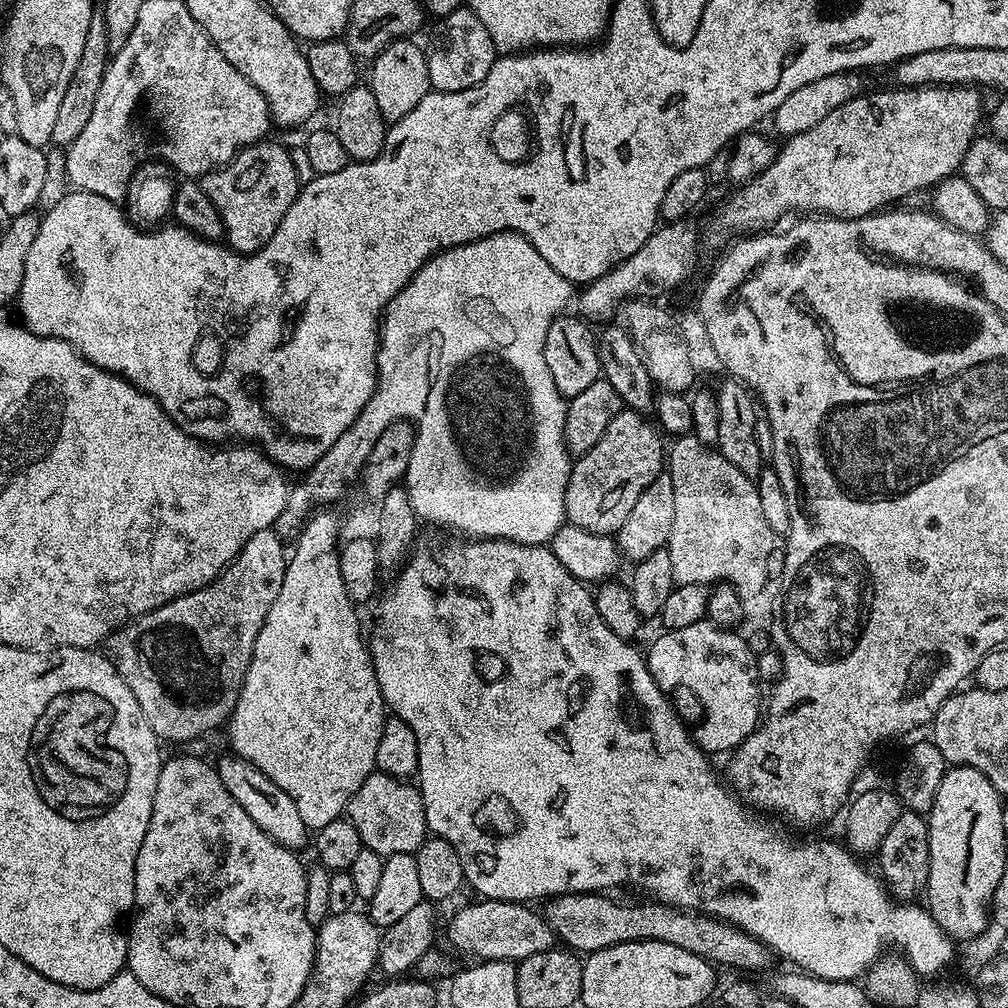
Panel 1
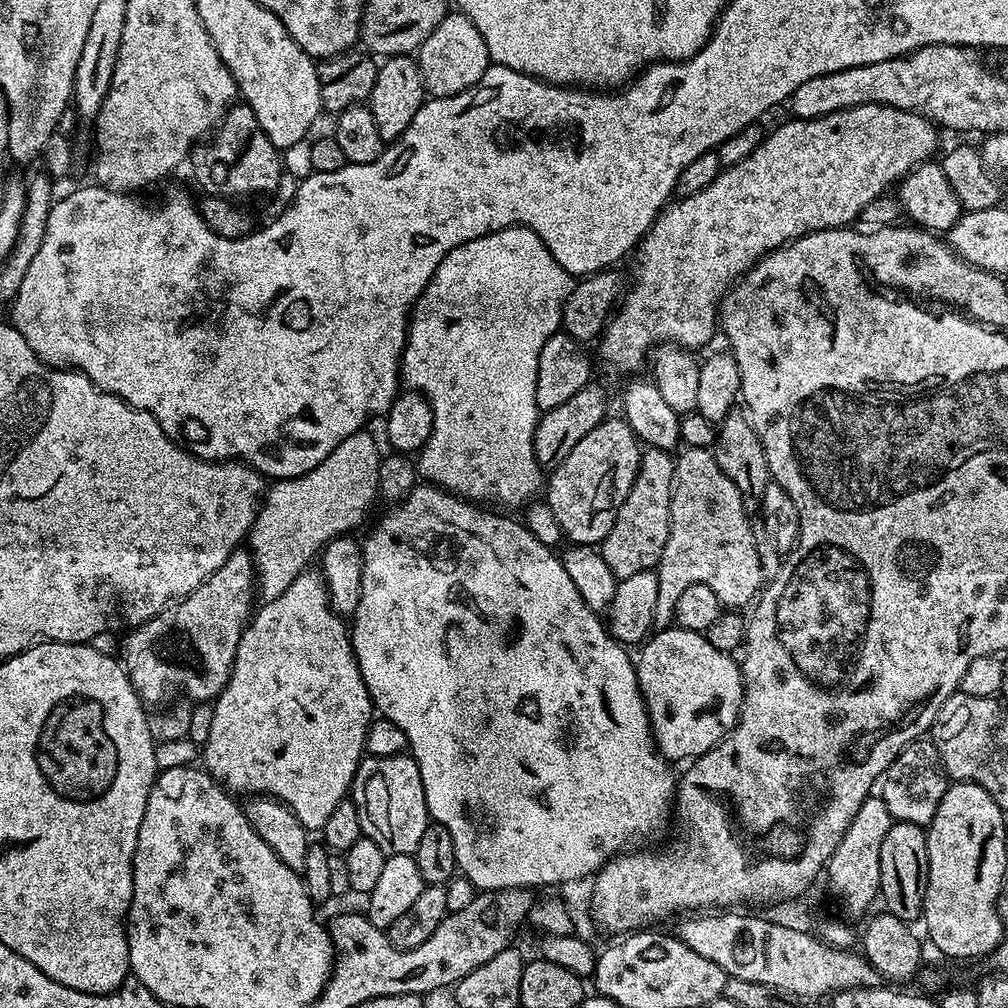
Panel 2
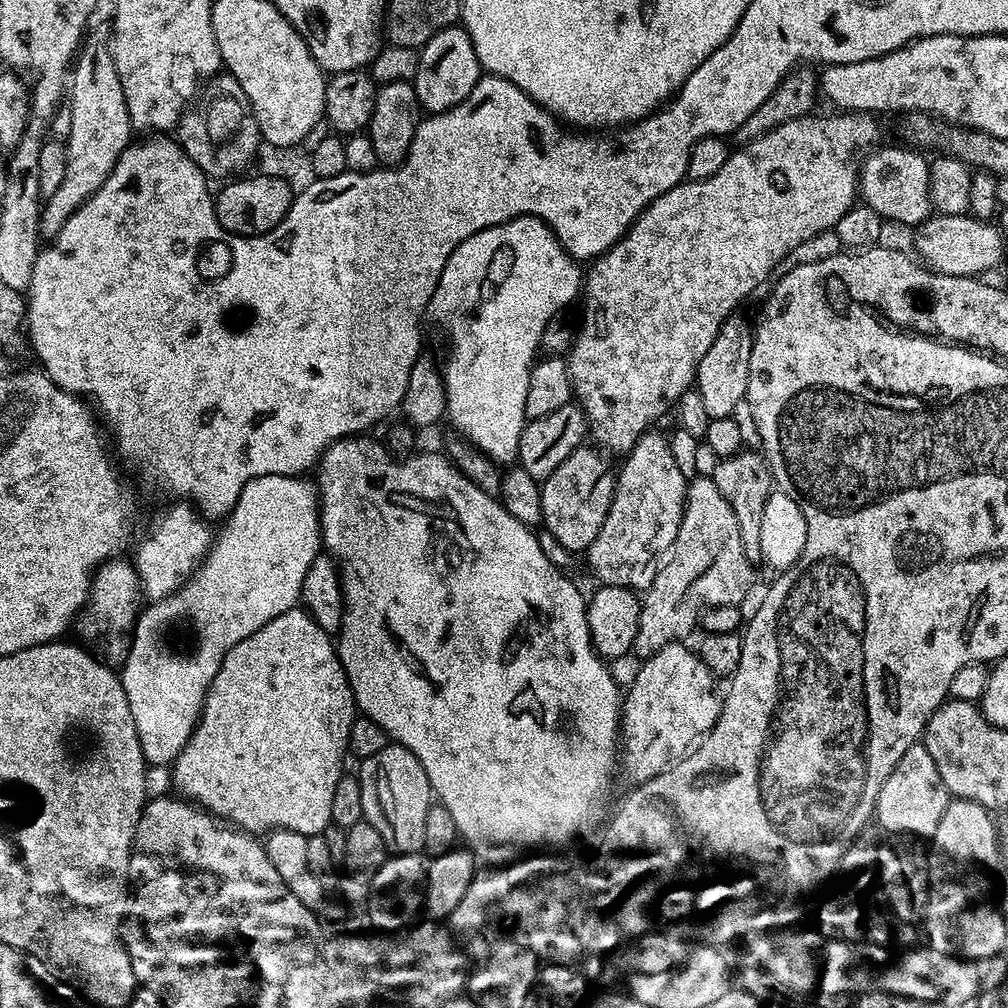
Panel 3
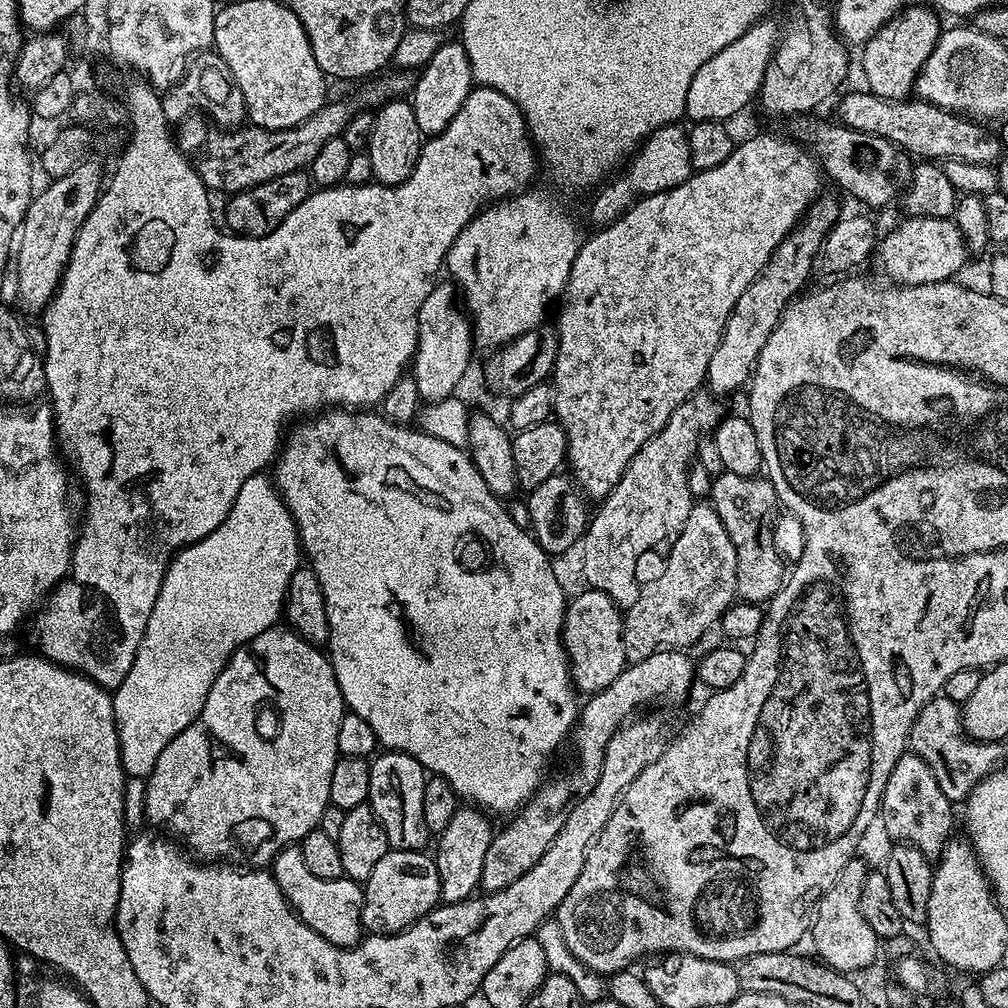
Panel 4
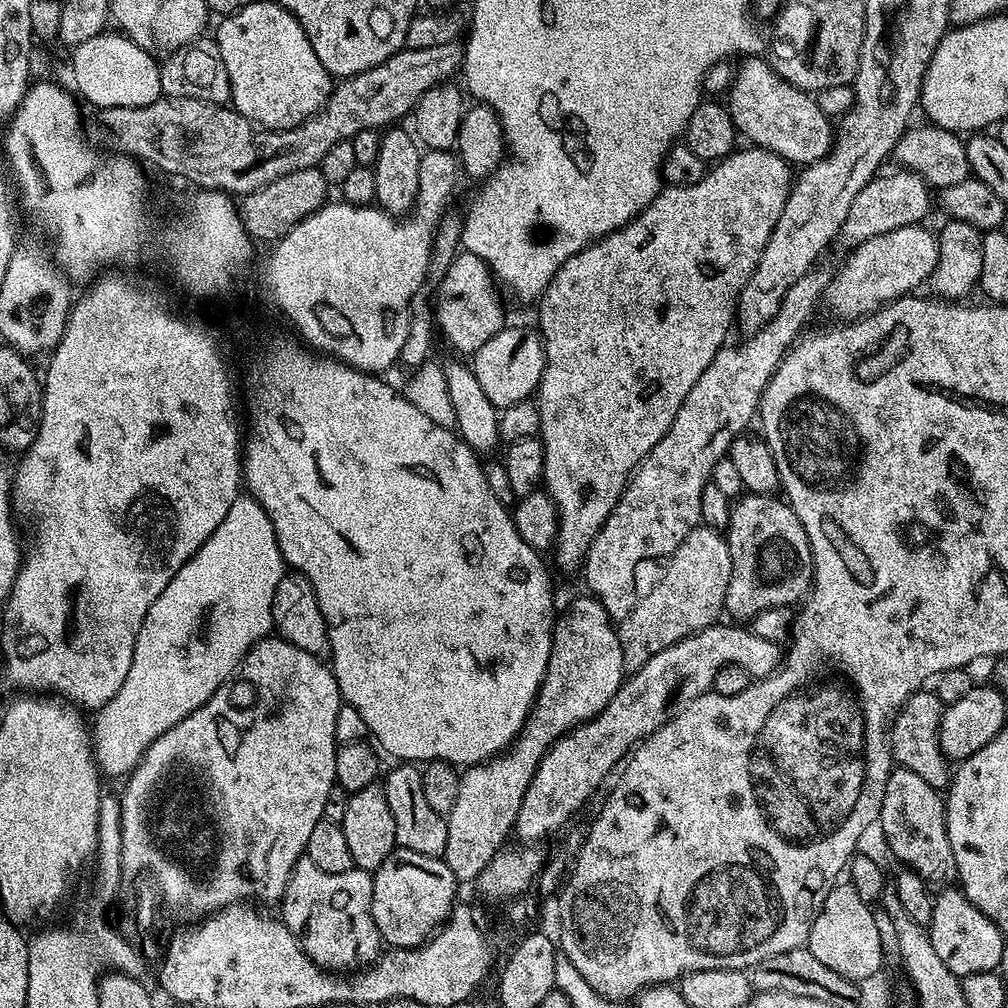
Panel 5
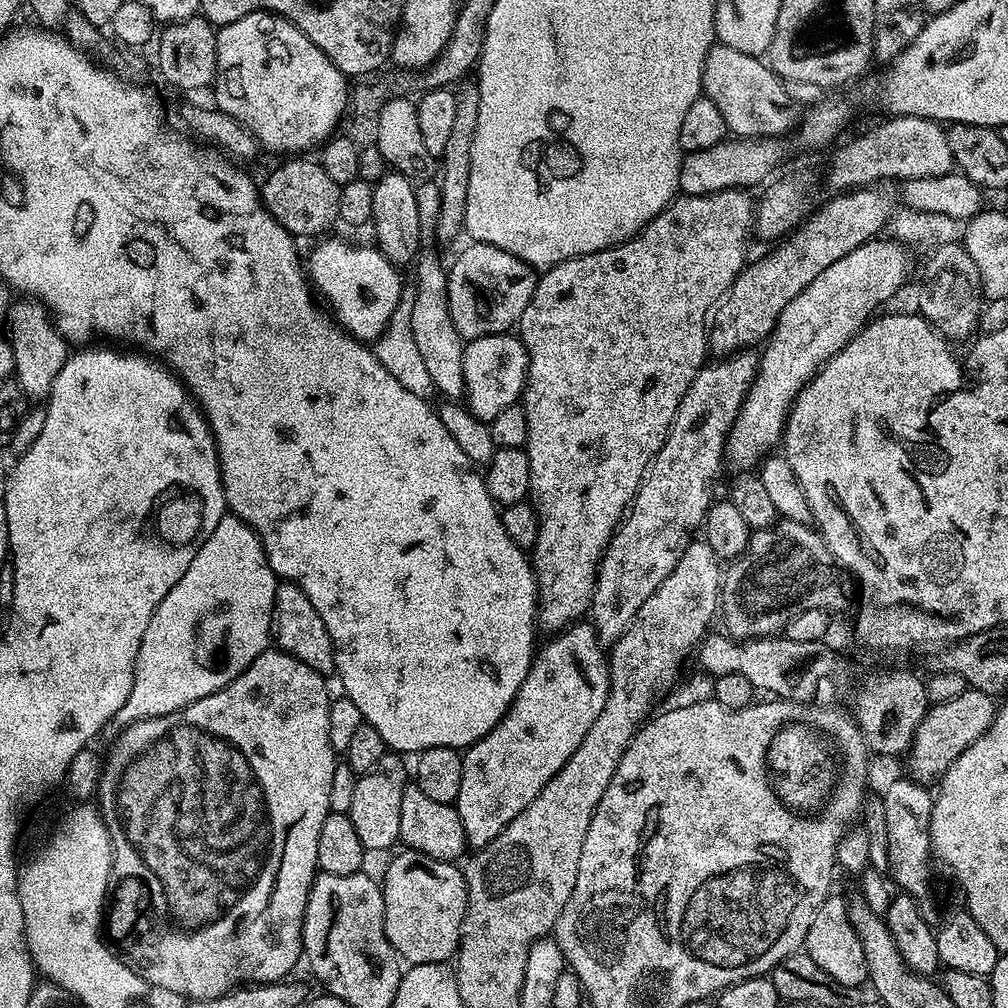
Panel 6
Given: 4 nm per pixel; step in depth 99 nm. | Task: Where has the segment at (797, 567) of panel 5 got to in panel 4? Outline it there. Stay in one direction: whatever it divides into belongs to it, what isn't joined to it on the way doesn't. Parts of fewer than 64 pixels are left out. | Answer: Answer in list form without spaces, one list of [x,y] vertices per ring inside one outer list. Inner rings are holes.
[[[722,471],[712,482],[710,503],[736,547],[736,594],[741,601],[763,605],[784,587],[786,561],[774,546],[772,528],[781,507],[767,475],[743,476]]]

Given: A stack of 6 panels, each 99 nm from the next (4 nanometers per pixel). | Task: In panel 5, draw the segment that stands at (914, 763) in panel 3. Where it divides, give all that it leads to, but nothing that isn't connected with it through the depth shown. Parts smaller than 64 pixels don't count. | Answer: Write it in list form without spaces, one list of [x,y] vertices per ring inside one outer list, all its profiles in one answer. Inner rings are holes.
[[[893,767],[880,807],[883,833],[891,855],[900,859],[907,871],[918,874],[932,886],[948,886],[957,879],[954,850],[950,850],[950,834],[944,817],[945,807],[945,797],[930,786],[930,782],[914,774],[914,770]]]

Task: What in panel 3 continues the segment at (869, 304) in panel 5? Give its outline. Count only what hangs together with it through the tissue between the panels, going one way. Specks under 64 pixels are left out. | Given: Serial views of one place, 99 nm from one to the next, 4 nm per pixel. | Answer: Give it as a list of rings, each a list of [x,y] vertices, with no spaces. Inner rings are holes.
[[[933,214],[915,229],[919,259],[933,272],[947,276],[975,276],[988,272],[1004,256],[1005,233],[995,223],[978,220],[971,214],[941,216]]]

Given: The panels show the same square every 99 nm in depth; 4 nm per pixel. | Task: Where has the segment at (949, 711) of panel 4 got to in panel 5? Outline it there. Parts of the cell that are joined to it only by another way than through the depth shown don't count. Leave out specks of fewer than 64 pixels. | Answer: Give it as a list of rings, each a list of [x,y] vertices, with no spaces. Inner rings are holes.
[[[935,691],[915,692],[891,721],[890,743],[893,761],[906,770],[914,770],[925,782],[937,790],[947,789],[950,783],[950,761],[940,748],[940,719],[946,705],[936,697]]]

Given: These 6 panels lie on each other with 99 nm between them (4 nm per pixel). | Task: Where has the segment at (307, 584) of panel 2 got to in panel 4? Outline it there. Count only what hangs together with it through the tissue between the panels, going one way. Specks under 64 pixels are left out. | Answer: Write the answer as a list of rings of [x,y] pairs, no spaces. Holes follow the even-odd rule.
[[[273,626],[268,628],[262,634],[258,634],[258,638],[254,638],[250,642],[246,642],[240,649],[232,654],[230,659],[226,662],[226,666],[218,674],[218,678],[214,682],[214,686],[210,686],[210,694],[206,698],[206,706],[202,706],[202,710],[198,714],[198,718],[190,726],[186,726],[186,730],[182,730],[182,734],[178,734],[178,738],[174,738],[170,742],[170,746],[166,746],[166,750],[162,750],[162,754],[158,754],[158,762],[154,766],[154,770],[146,777],[146,784],[148,789],[144,792],[144,812],[148,815],[149,825],[160,826],[156,824],[165,824],[169,828],[167,831],[171,833],[177,841],[182,842],[183,847],[187,849],[193,857],[199,858],[204,862],[240,862],[245,856],[247,863],[252,866],[268,866],[271,865],[272,860],[282,851],[283,848],[295,845],[297,842],[303,840],[306,834],[310,834],[320,823],[322,818],[322,810],[326,810],[330,798],[330,774],[334,774],[334,766],[340,756],[338,750],[338,725],[342,723],[342,718],[345,714],[344,699],[342,698],[342,690],[338,690],[338,678],[334,678],[334,670],[332,669],[332,662],[327,655],[317,645],[311,644],[310,641],[302,639],[298,633],[292,631],[287,626]]]

